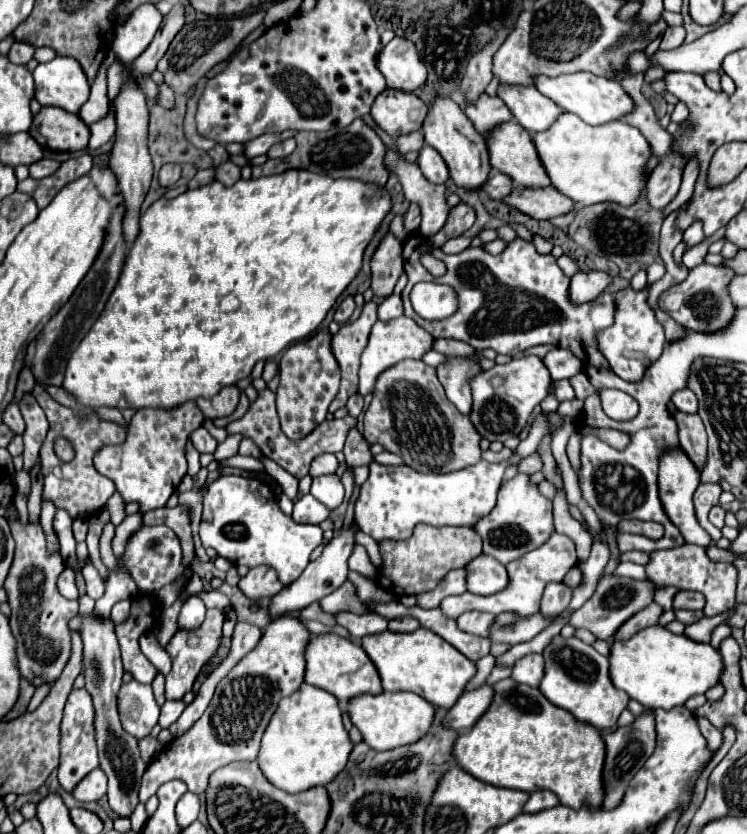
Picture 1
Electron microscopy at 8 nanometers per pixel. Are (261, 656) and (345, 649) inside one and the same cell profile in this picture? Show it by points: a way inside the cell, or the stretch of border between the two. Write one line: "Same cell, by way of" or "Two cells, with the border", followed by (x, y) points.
Two cells, with the border (304, 683), (306, 670), (305, 650), (307, 650), (307, 646), (309, 645), (312, 636)

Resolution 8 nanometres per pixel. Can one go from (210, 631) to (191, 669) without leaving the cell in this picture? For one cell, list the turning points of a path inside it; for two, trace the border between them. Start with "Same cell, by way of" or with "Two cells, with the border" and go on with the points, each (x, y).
Same cell, by way of (206, 651)

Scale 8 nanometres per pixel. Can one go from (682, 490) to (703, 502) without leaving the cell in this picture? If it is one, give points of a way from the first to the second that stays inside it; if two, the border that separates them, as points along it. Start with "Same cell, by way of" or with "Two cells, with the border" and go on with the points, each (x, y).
Two cells, with the border (700, 483), (692, 497), (694, 511), (699, 524), (709, 533), (714, 543)

